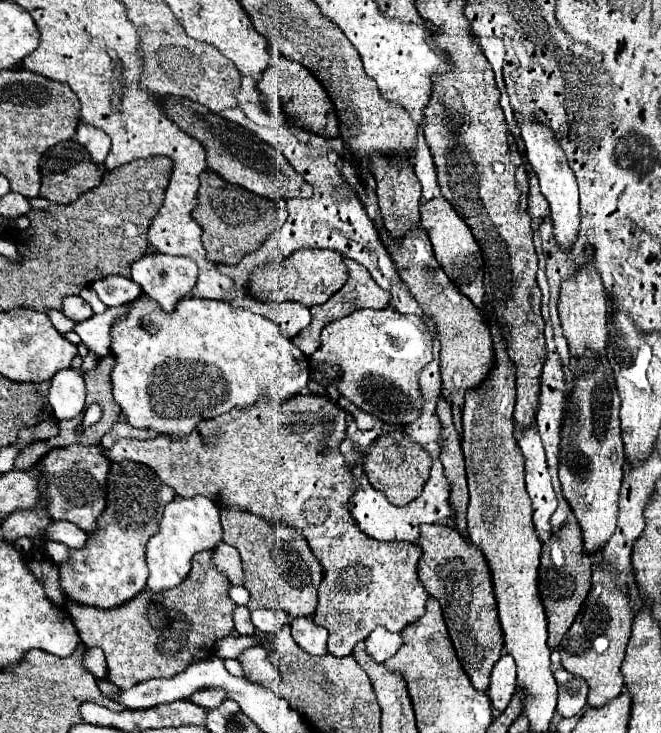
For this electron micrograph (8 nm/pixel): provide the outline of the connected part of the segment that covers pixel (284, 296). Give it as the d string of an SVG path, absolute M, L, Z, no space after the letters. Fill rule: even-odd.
M302 248L282 262L268 262L256 266L248 276L246 290L248 296L254 300L262 300L262 302L294 300L310 308L314 304L324 304L334 292L338 292L338 288L344 286L344 282L346 282L346 268L340 252Z

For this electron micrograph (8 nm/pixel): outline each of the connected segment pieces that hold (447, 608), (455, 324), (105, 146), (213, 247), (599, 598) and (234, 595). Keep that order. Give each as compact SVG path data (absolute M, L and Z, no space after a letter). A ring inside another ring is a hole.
M420 524L420 538L416 546L422 550L418 562L418 580L426 592L438 598L446 628L450 632L456 656L476 690L486 690L490 670L502 656L504 642L500 640L500 626L496 616L496 600L492 596L492 580L488 564L480 550L468 538L462 538L454 528L442 524Z
M424 228L410 230L400 242L390 238L388 252L396 264L396 270L402 282L408 286L424 314L428 314L430 322L440 340L440 372L442 372L442 392L444 398L452 404L452 408L462 410L464 394L468 390L478 388L488 374L492 372L492 364L496 364L496 352L492 348L492 332L488 330L478 308L448 280L440 264L432 254L430 240Z
M80 122L78 130L76 130L76 140L80 146L84 146L88 150L94 164L100 164L100 166L104 164L108 150L110 150L110 140L104 132Z
M206 170L200 174L200 190L192 218L202 226L202 242L208 254L208 262L238 264L248 252L258 250L274 232L274 202L226 182L212 170ZM224 216L228 216L228 220L224 220Z
M602 566L594 574L592 588L574 620L570 630L564 634L558 652L560 652L560 662L568 672L574 672L588 680L588 706L600 708L612 698L616 698L622 688L624 680L620 676L620 664L624 660L624 650L630 638L630 628L632 628L632 612L630 612L630 598L628 594L616 590L608 566ZM604 634L610 640L610 648L604 654L596 654L592 648L592 640L596 636Z
M232 586L232 588L230 588L230 598L232 598L238 606L244 606L244 604L248 604L250 594L248 594L248 590L246 590L244 586Z

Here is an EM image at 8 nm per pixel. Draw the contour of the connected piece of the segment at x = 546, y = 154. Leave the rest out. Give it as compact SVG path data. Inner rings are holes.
M524 124L522 140L526 144L526 160L532 166L534 174L540 180L540 190L550 204L550 216L554 222L554 240L562 252L570 252L580 230L580 204L578 204L578 186L576 178L566 162L562 148L556 144L552 130L542 124Z

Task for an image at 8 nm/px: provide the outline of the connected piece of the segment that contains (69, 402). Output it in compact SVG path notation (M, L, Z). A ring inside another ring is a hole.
M74 369L60 370L51 379L48 401L58 420L70 420L82 414L85 398L84 377Z

